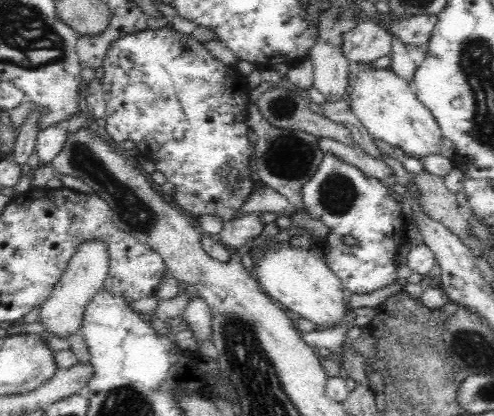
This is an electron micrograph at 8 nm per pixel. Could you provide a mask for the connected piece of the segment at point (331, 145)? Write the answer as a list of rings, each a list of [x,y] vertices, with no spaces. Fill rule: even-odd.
[[[318,138],[318,146],[322,148],[322,152],[330,152],[350,165],[356,166],[368,177],[386,180],[393,173],[392,168],[384,160],[374,159],[357,145],[344,145],[334,139]]]

